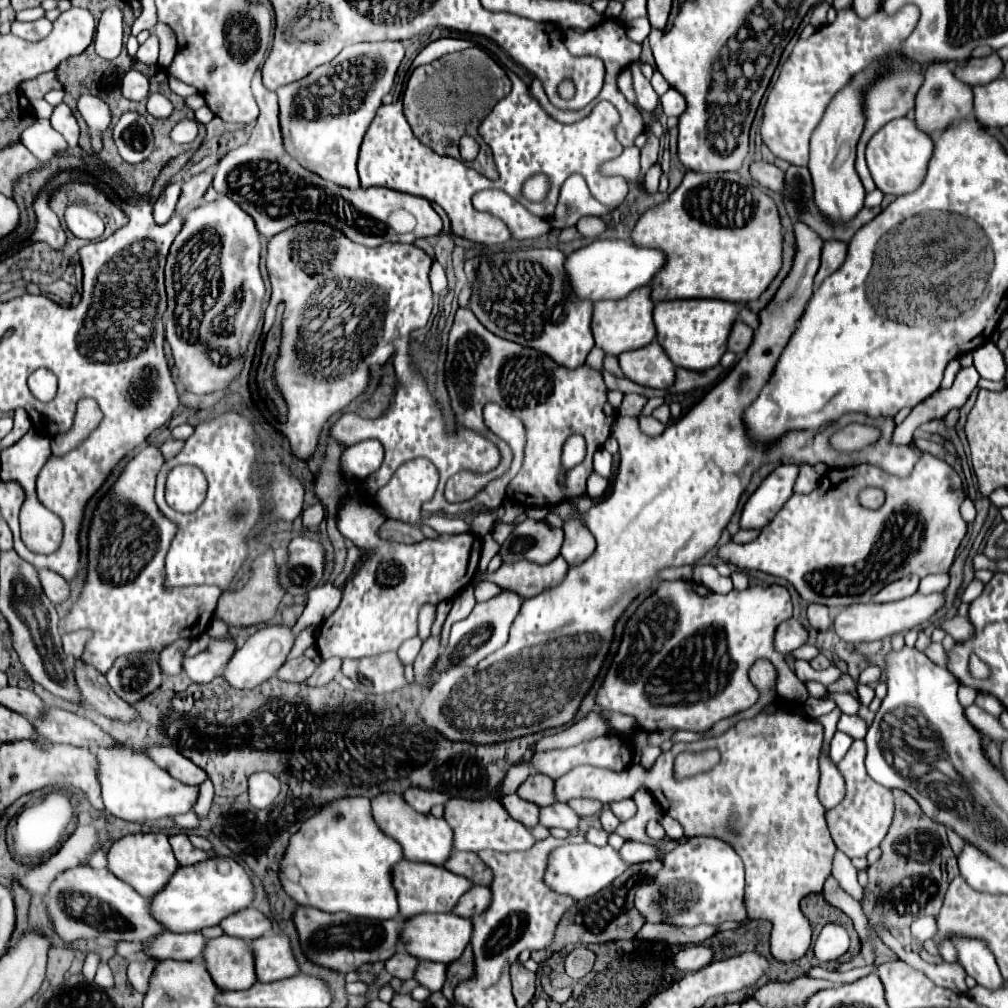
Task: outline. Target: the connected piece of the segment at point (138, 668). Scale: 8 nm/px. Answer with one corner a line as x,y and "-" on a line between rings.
135,653
135,657
121,657
119,661
115,661
105,679
109,687
117,693
117,697
121,697
127,703
137,703
163,683
163,673
159,669
155,653

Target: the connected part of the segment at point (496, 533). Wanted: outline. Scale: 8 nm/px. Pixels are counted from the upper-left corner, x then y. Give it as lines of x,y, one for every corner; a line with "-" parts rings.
521,515
521,517
517,517
517,521
515,523
511,523
511,525
505,525
505,523
501,523
501,525
497,525
497,527
493,527
491,529
491,537
495,539
495,543
503,543
507,537
509,537
509,533
513,531
513,527
517,525
517,523
521,523
525,519
525,515

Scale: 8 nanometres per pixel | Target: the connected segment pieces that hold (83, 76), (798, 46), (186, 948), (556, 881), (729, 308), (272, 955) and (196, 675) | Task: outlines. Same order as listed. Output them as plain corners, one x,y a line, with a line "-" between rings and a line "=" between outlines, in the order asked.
89,47
85,53
81,53
81,55
75,55
75,57
71,57
71,59
65,59
65,61
57,67
57,77
59,77
61,85
65,87
65,103
71,107
71,111
73,111
75,117
79,119
79,127
81,127
79,145
81,145
85,151
91,149
91,135
89,135
87,123
83,123
83,119
81,119
81,115
79,115
79,111
77,111
77,99
85,93
85,89
87,89
91,95
105,99
105,103
111,107
111,115
113,115
111,123
115,123
115,121
117,121
123,113
127,113
127,111
137,111
137,113
147,115
147,113
145,113
145,101
135,103
135,101
129,101
129,99
125,99
125,97
121,95
121,87
119,87
119,81
117,81
117,79
121,79
119,73
121,73
121,61
109,61
109,63
107,63
107,61
99,59
91,47
=
903,5
899,13
887,15
883,7
879,7
869,17
859,17
853,7
837,11
837,19
829,25
819,27
809,39
799,39
781,67
779,79
773,85
761,125
763,143
771,149
771,153
779,159
789,161
791,165
807,167
809,163
809,141
819,125
829,101
845,89
855,75
879,63
881,71
873,83
863,89
863,115
865,129
857,145
857,163
855,169
861,177
865,191
875,189
875,181
865,163
865,147
875,131
879,131
885,123
897,117
905,117
915,107
917,91
923,83
921,63
909,59
901,53
901,45
913,33
919,21
919,9
915,5
=
163,933
151,943
147,955
157,959
177,959
177,961
195,961
203,955
207,939
201,933
=
591,843
563,845
563,847
557,847
555,851
551,851
545,881
547,881
547,885
551,885
551,889
557,889
557,893
571,895
575,899
587,899
587,897
593,897
595,893
599,893
601,889
609,887
615,881
615,877
619,877
627,871
627,867
629,867
629,863
625,863
621,859
619,851
613,849
611,845
605,845
605,847
595,847
=
677,299
661,301
655,309
655,325
659,325
659,343
669,359
681,369
705,371
719,365
727,351
731,327
739,319
739,307
719,299
=
279,933
279,935
259,937
259,941
251,941
251,947
255,949
259,981
271,983
271,981
295,977
301,973
287,935
=
233,639
209,641
205,651
197,653
195,657
183,659
183,671
193,683
209,683
217,675
221,675
233,651
235,651

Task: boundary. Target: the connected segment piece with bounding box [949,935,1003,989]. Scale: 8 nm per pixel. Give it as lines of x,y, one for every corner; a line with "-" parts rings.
951,935
949,939
957,949
957,963
965,969
967,975
971,975
983,987
1003,987
1003,977
999,973
995,957
983,939
959,935

